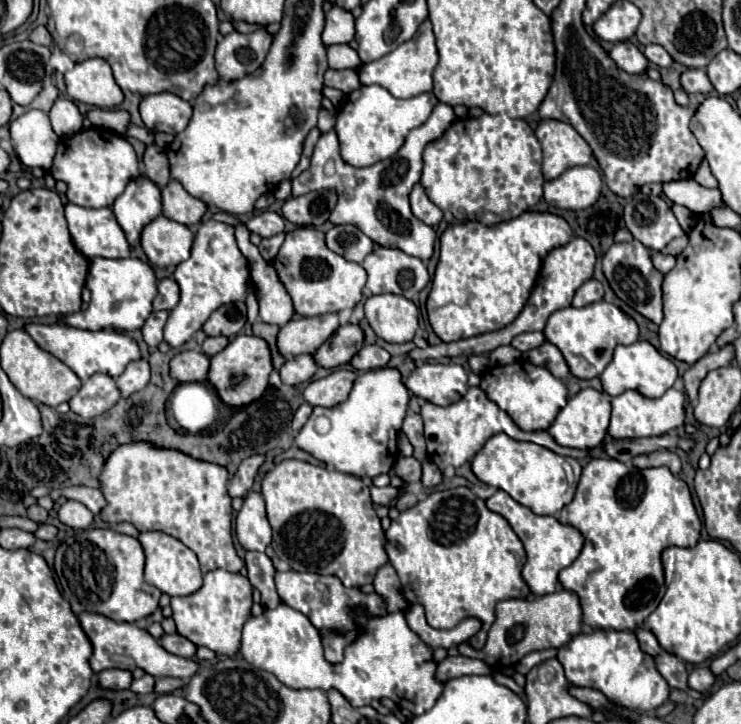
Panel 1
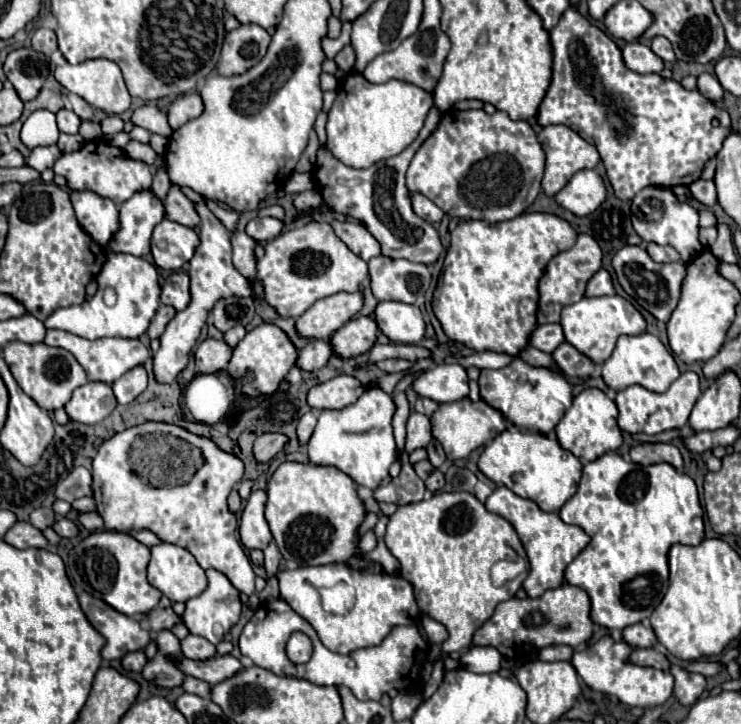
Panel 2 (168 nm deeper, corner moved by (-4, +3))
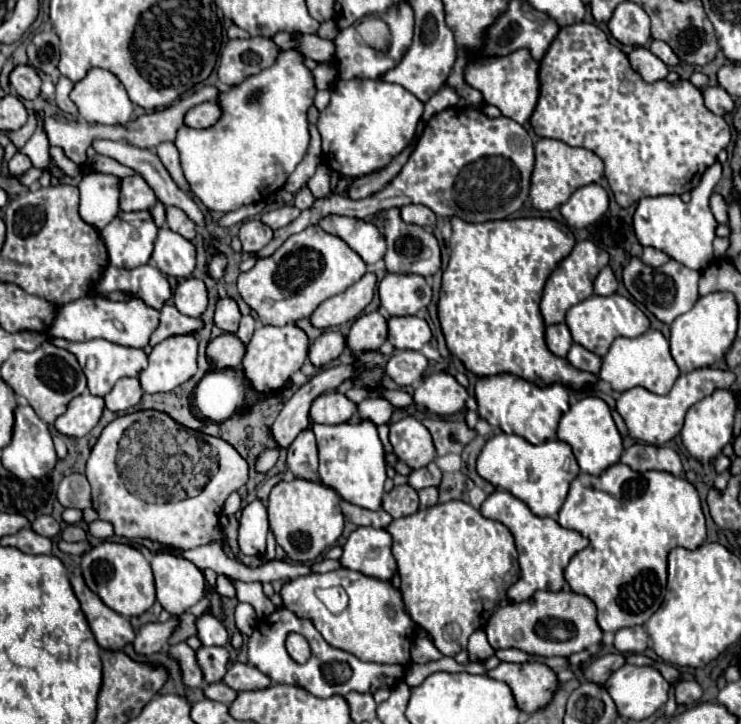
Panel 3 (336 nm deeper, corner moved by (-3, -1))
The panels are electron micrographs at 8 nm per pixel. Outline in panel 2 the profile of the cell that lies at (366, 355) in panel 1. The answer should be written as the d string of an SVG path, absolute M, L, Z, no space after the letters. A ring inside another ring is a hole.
M387 359L387 361L379 361L377 367L385 373L401 373L407 371L415 365L415 361L405 361L405 359Z

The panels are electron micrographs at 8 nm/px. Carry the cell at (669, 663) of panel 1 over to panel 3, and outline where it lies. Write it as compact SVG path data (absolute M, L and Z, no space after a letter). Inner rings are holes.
M614 653L614 655L604 655L594 659L584 671L582 671L582 681L592 681L602 685L614 671L618 671L622 665L626 665L626 659L622 653Z

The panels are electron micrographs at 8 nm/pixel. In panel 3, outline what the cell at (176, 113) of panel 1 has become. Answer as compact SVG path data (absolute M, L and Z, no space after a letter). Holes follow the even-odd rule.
M206 101L206 103L200 103L196 107L192 107L186 115L184 115L184 125L188 127L210 127L218 121L220 117L220 107L216 105L216 101Z

